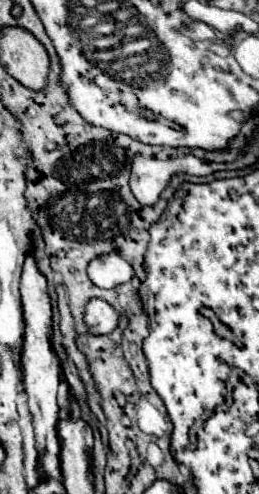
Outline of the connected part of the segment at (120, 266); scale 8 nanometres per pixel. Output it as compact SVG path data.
M115 253L105 255L105 257L95 257L89 263L87 273L89 273L91 281L103 289L115 289L117 285L131 281L135 275L133 267Z

